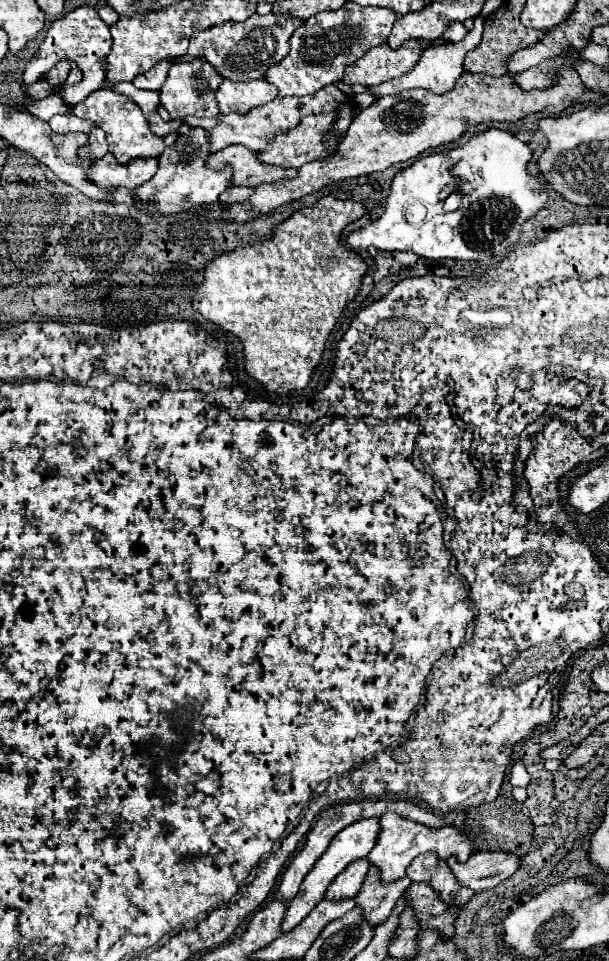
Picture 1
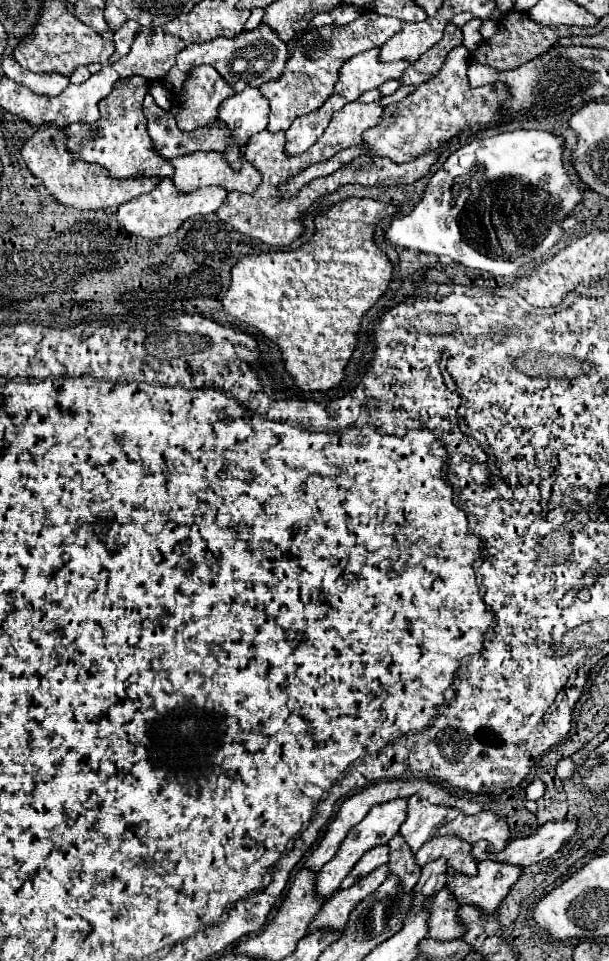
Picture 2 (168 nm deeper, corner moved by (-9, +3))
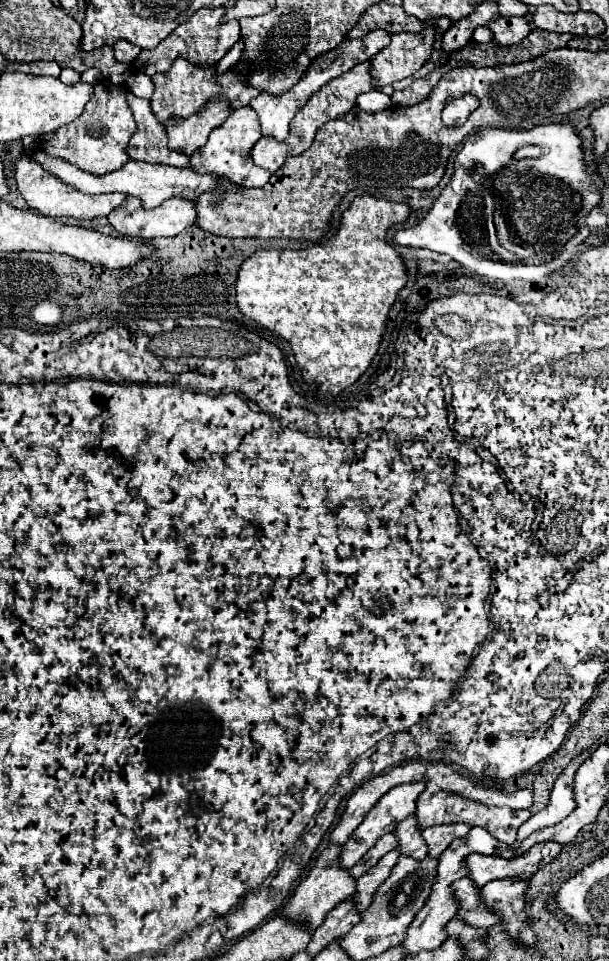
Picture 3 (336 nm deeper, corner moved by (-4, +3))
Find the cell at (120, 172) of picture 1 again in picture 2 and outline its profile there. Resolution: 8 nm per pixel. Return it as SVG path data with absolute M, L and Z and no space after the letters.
M41 125L35 135L21 147L21 155L27 161L29 171L43 181L49 193L63 205L77 209L105 209L119 207L129 199L149 193L161 181L159 177L141 177L141 179L109 179L103 173L101 165L87 165L67 153L67 129L59 125Z

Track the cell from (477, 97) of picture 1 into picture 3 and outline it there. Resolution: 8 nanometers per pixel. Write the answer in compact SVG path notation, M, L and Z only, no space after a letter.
M464 95L460 99L450 99L450 103L442 111L442 121L446 127L458 127L464 125L472 109L478 107L478 99L472 95Z

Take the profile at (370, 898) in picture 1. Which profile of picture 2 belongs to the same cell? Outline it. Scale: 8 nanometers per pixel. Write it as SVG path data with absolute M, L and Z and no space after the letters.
M397 835L389 841L387 867L389 867L389 873L395 873L395 877L399 877L403 893L411 893L411 889L419 881L421 867L417 867L415 857L413 857L411 849L407 847L407 843L401 839L401 835Z

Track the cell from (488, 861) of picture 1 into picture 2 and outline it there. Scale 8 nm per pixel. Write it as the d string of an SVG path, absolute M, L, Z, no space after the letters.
M573 819L565 821L555 821L539 827L531 837L525 839L513 839L507 843L507 849L489 853L487 843L479 841L473 845L473 857L477 863L481 861L499 861L499 863L509 863L509 865L519 865L519 867L529 867L533 863L539 863L547 857L551 857L567 837L575 833L577 823Z

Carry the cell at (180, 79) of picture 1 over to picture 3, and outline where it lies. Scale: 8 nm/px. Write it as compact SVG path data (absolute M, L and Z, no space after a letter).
M212 101L208 103L198 115L188 119L174 119L166 131L168 131L168 145L174 151L192 155L196 149L200 149L206 143L206 137L212 129L222 125L226 117L230 115L228 101Z

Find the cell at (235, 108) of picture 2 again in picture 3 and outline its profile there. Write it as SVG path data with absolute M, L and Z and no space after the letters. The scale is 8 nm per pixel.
M242 107L242 109L234 109L228 119L210 133L206 145L202 149L198 149L192 159L190 159L190 167L198 173L212 173L212 175L222 175L228 177L230 181L242 185L242 187L262 187L268 183L270 179L270 171L266 169L258 169L252 161L250 161L250 149L254 147L254 143L260 137L260 125L258 125L258 117L250 107Z

